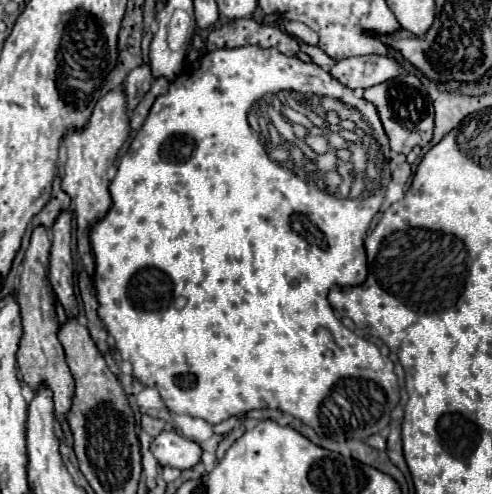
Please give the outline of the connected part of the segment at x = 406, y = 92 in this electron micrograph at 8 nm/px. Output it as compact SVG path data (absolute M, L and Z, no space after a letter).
M400 75L394 77L392 81L368 87L364 91L364 99L374 103L380 119L384 123L386 135L390 139L390 149L394 153L404 153L408 155L416 145L426 147L432 141L434 133L434 113L432 113L432 99L422 87L422 81L416 75Z

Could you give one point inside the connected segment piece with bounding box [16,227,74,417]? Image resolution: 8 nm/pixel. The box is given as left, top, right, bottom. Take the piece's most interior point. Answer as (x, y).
(41, 358)

